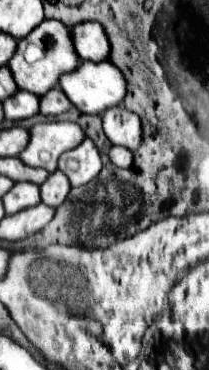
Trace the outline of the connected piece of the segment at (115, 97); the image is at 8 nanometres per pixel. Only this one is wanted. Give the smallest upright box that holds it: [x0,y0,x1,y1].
[59,61,127,115]

